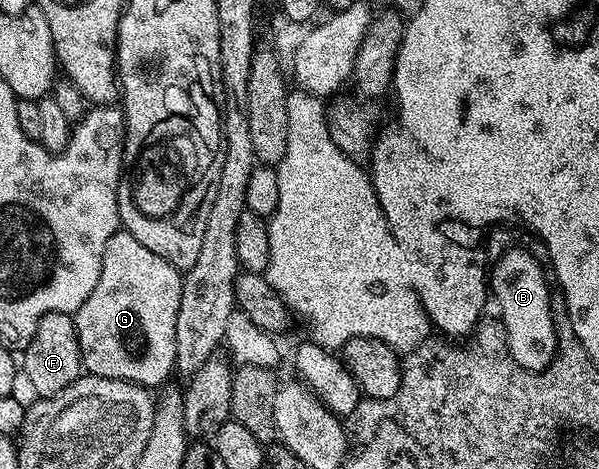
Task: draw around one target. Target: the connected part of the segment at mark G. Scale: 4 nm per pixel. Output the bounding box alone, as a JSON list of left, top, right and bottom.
[73,231,184,387]

